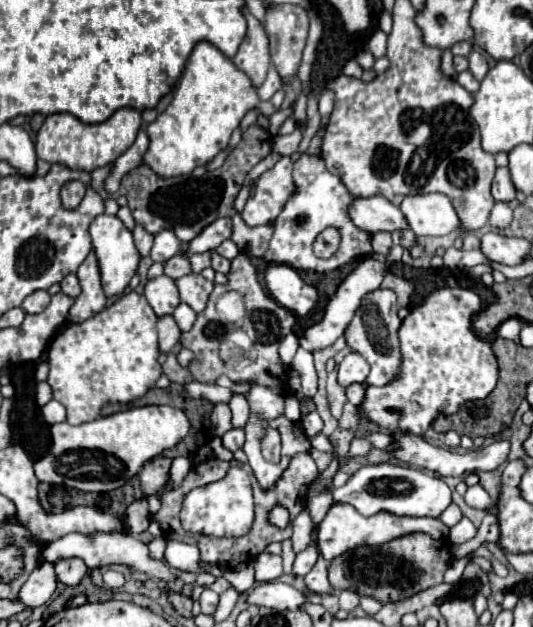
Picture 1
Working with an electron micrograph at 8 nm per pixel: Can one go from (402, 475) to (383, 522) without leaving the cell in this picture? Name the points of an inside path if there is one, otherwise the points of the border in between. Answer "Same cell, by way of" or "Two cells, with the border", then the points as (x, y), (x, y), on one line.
Two cells, with the border (334, 503), (349, 504), (359, 514), (366, 517), (374, 516), (379, 512), (390, 512), (397, 516), (439, 519)

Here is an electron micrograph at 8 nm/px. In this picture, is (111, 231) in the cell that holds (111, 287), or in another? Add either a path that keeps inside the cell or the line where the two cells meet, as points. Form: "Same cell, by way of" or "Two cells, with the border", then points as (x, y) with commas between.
Same cell, by way of (120, 277)

